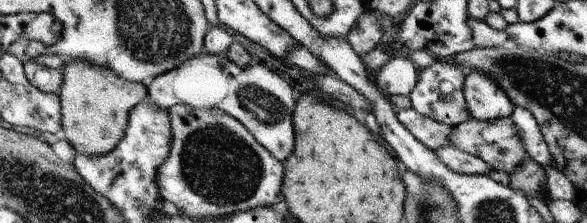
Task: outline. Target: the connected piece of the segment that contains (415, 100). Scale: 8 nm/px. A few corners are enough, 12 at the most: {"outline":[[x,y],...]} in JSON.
{"outline":[[420,69],[411,107],[450,126],[470,120],[465,70]]}

